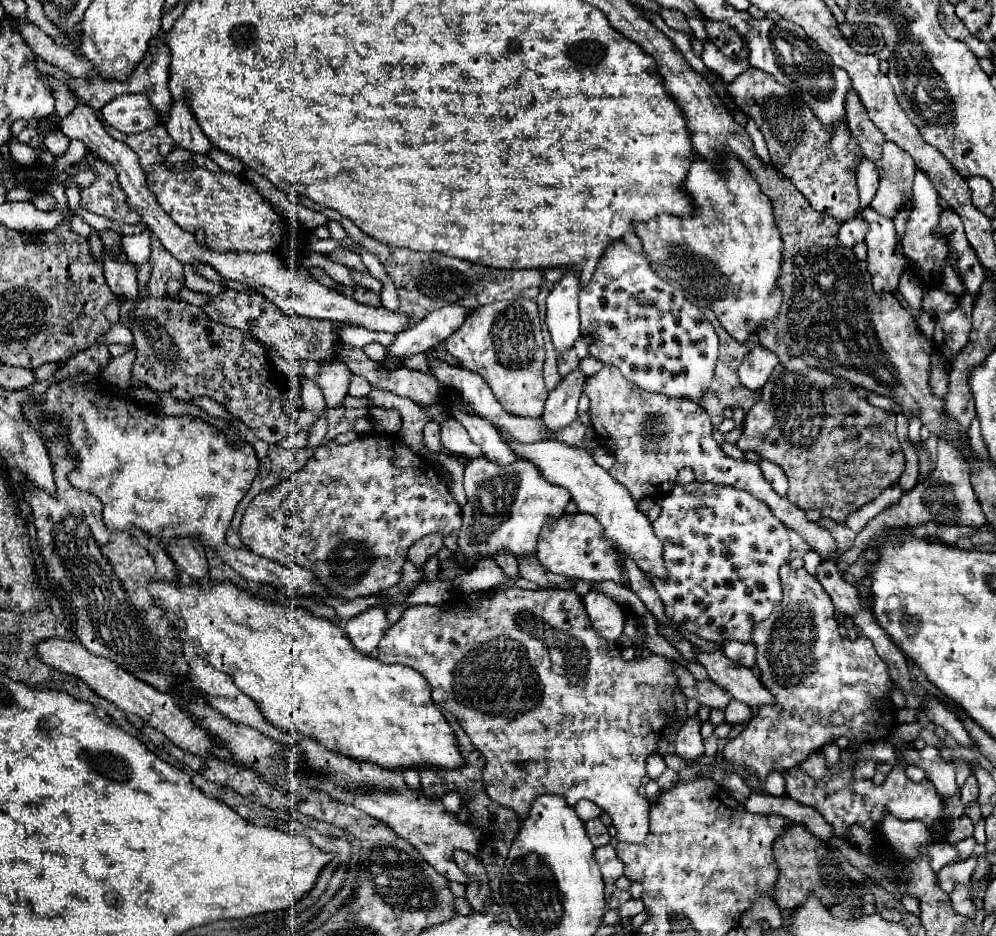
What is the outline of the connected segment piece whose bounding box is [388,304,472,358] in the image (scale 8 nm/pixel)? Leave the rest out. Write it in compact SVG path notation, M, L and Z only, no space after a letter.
M450 304L438 310L432 310L422 322L416 322L408 332L398 334L396 342L388 348L390 356L410 356L418 352L426 352L430 346L444 342L456 328L460 328L470 314L470 308L460 304Z

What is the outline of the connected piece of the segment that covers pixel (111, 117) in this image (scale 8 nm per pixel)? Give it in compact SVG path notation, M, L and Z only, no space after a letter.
M136 94L116 96L100 110L100 116L106 124L124 134L138 134L156 126L156 112L152 112L148 98Z

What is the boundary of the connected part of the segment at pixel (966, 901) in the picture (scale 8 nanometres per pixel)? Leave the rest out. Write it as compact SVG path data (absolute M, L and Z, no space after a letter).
M970 884L957 885L952 892L950 892L950 902L956 914L974 918L976 916L976 906L974 906L974 894L972 894L972 887Z

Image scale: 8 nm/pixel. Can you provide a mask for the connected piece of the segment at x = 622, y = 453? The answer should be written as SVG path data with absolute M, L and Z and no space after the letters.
M604 366L598 374L588 376L584 394L590 398L592 426L598 434L598 442L616 458L610 476L624 484L636 502L646 496L664 498L674 488L678 472L682 468L692 468L698 482L724 484L750 492L764 502L784 526L796 530L810 548L822 556L822 560L838 560L840 554L834 536L818 522L810 522L804 510L796 508L796 504L778 496L766 482L758 464L724 456L712 436L714 428L710 416L700 404L686 398L644 392L636 388L636 384L624 380L622 372L612 366Z

